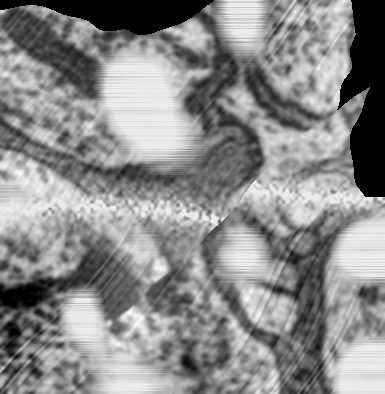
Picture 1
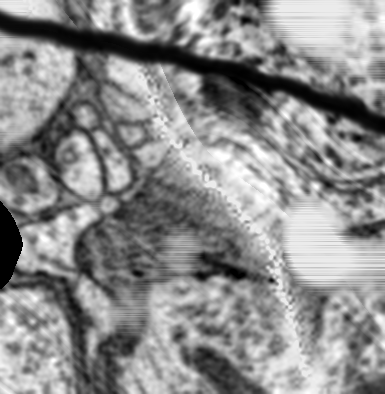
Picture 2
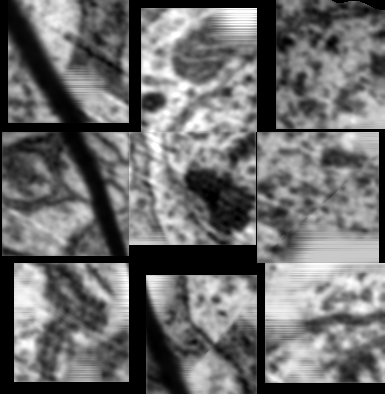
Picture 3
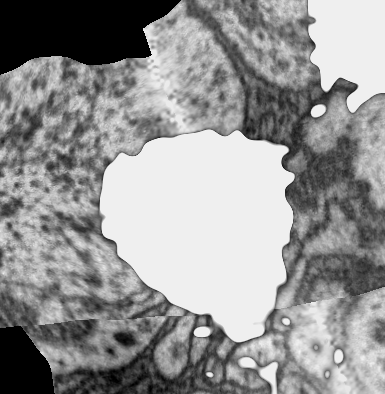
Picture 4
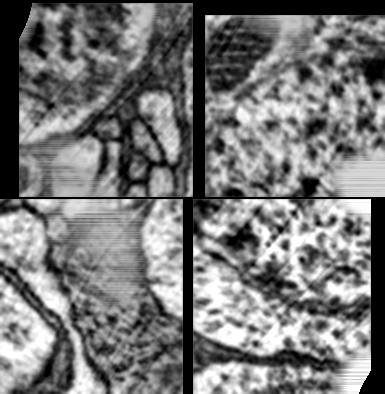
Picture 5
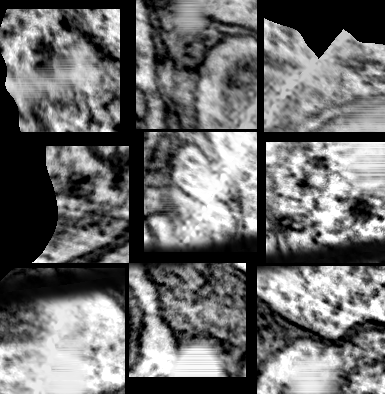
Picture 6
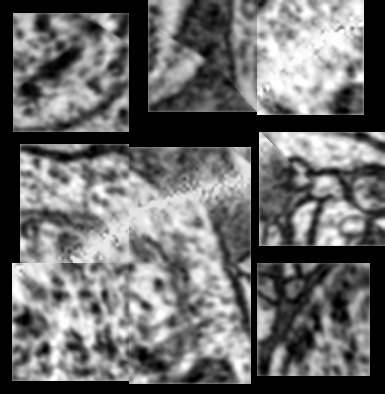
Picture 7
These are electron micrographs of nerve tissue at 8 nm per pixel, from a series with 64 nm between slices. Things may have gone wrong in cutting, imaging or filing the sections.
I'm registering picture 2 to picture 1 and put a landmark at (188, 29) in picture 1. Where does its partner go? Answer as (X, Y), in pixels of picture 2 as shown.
(113, 393)

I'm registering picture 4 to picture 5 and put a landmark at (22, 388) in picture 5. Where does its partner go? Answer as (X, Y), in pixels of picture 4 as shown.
(373, 259)

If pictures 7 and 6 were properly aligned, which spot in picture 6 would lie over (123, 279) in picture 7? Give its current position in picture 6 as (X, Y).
(360, 231)

